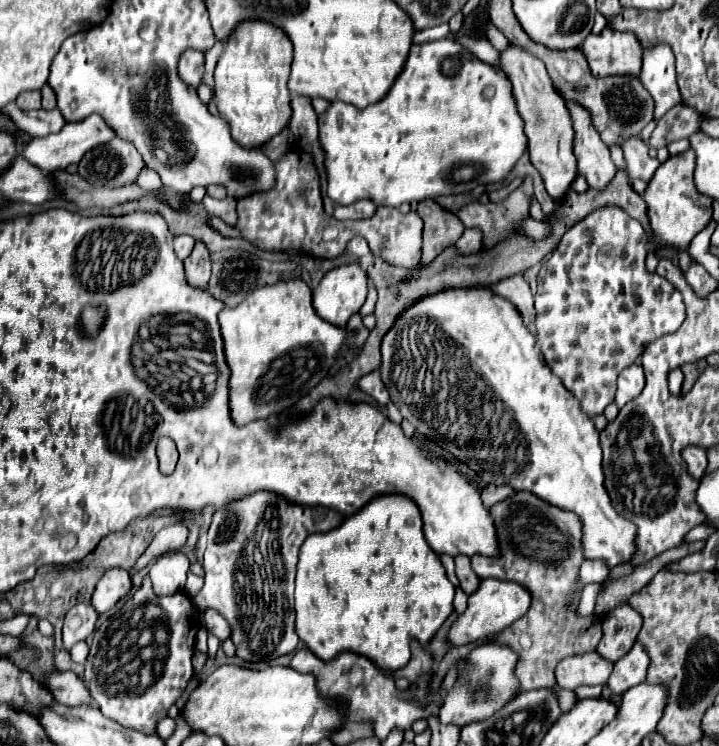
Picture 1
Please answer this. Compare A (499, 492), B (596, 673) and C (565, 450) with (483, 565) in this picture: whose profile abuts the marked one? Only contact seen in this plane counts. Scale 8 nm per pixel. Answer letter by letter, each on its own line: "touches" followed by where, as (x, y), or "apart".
A: touches (504, 500)
B: touches (567, 657)
C: touches (560, 509)

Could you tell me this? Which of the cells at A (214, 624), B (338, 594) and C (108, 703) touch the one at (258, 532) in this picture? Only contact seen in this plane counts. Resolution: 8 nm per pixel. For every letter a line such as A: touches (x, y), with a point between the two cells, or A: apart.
A: touches (222, 617)
B: touches (295, 610)
C: touches (195, 603)

